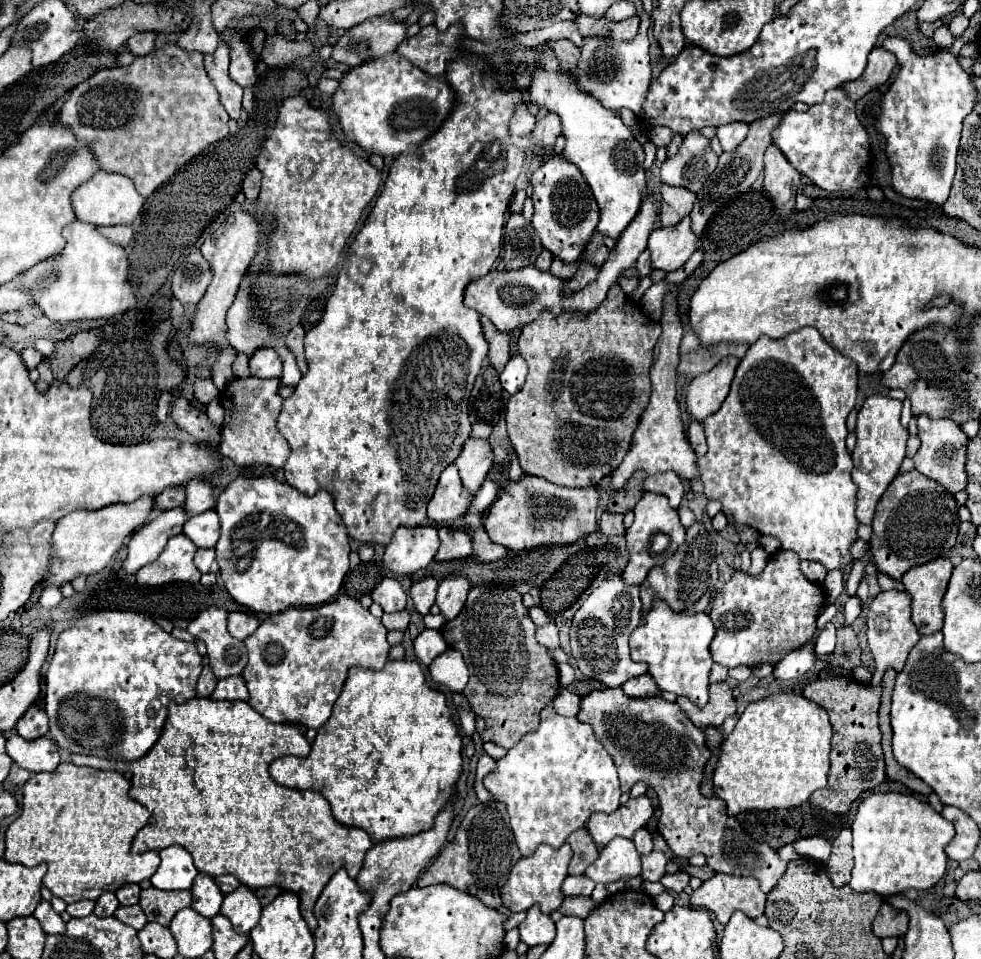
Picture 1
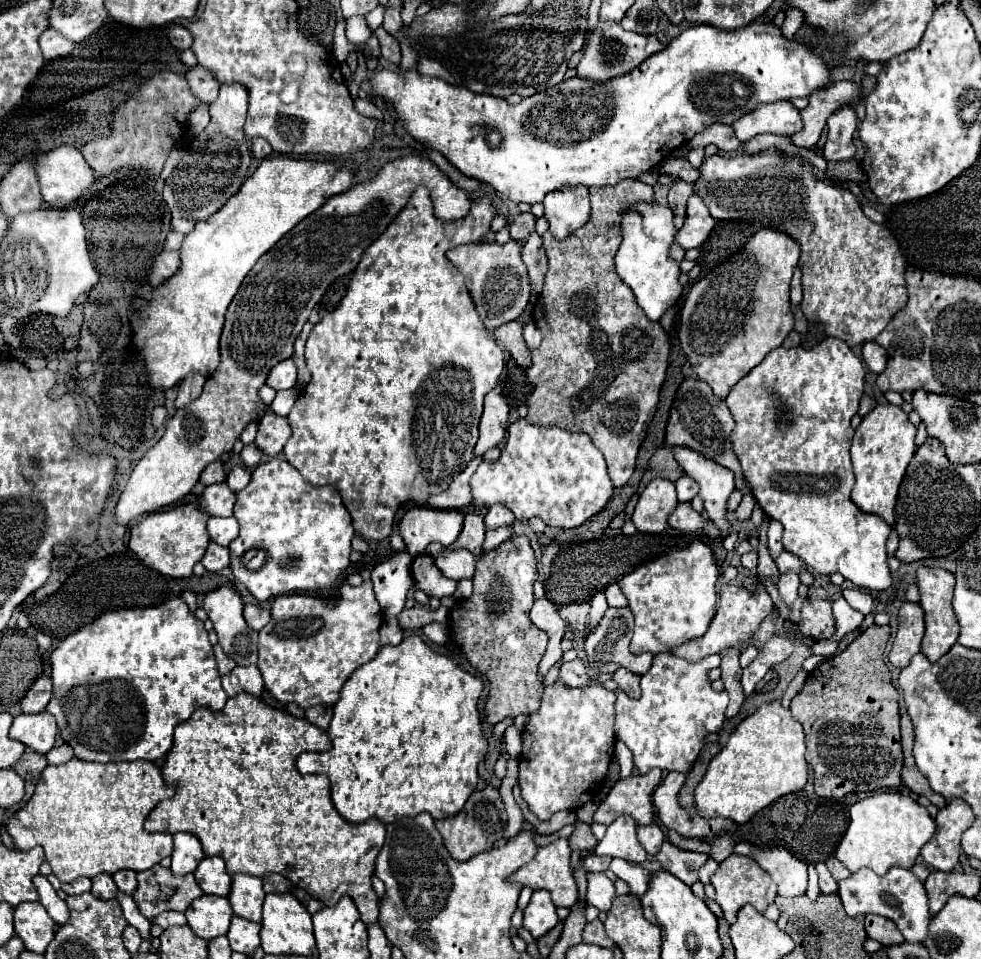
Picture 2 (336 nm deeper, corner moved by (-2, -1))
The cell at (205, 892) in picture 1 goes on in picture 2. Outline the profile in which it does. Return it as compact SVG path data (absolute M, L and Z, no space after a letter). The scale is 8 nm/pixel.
M206 857L194 871L198 885L208 895L220 895L226 897L232 885L232 877L226 871L222 857Z

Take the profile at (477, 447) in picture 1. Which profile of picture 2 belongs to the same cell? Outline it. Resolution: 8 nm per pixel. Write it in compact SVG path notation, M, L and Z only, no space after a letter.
M500 383L486 393L484 399L484 413L480 419L480 439L476 443L474 453L480 457L488 449L496 447L508 429L508 399L502 393Z

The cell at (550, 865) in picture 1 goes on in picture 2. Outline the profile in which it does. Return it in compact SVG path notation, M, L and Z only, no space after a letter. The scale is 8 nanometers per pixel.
M556 839L554 843L540 847L538 853L508 879L534 891L550 891L556 907L572 907L578 897L578 887L572 877L570 853L568 839Z

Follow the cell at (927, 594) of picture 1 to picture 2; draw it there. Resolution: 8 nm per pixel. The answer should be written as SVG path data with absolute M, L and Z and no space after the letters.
M920 567L918 569L918 589L920 589L920 605L926 613L926 633L922 639L922 653L934 663L938 661L958 639L958 621L952 609L952 591L954 591L954 575L936 567Z

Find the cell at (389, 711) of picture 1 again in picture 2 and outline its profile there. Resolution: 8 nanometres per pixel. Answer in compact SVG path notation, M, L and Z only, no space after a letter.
M418 635L402 639L400 645L384 645L374 659L358 667L344 683L328 727L332 749L326 753L302 753L296 761L298 771L302 775L328 775L332 803L350 823L364 823L370 817L394 823L420 813L430 813L434 819L454 817L476 789L478 763L486 761L488 755L478 709L482 689L484 681L480 677L434 651Z

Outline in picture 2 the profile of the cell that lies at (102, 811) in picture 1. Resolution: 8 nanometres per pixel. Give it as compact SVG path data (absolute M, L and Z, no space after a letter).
M72 757L62 765L48 765L36 785L30 801L18 809L8 819L8 833L12 835L18 849L32 849L36 845L44 847L46 859L52 865L54 875L62 883L72 883L74 879L86 875L94 877L98 873L116 873L120 869L146 871L160 863L172 853L170 833L148 833L144 831L144 821L148 813L168 795L168 787L162 779L162 771L150 761L120 761L120 763L92 763Z

